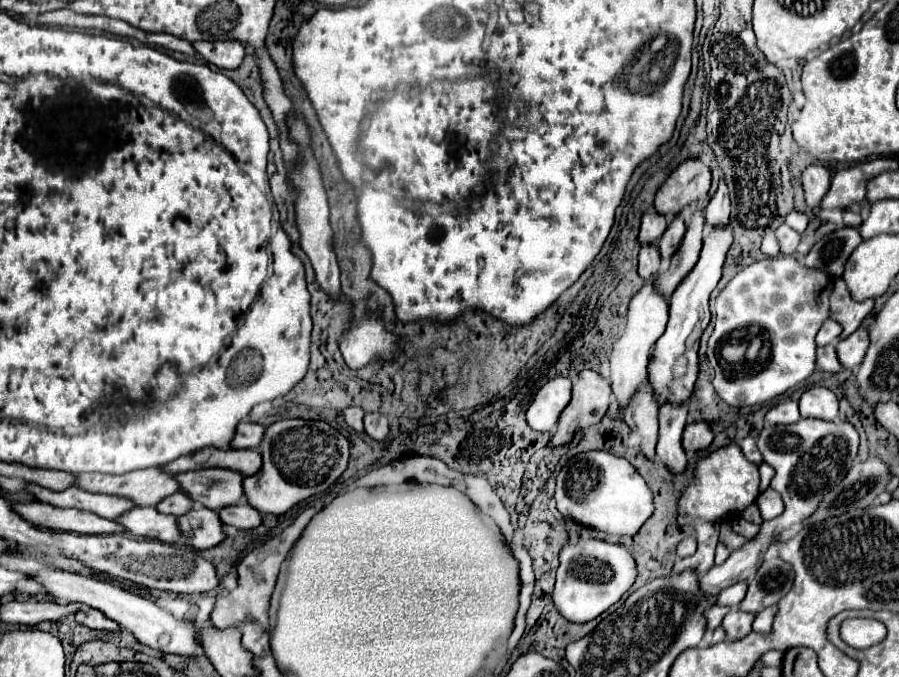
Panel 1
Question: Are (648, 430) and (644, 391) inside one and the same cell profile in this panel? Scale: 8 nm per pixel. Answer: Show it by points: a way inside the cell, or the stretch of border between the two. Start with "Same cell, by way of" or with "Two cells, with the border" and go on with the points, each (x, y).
Same cell, by way of (644, 411)

